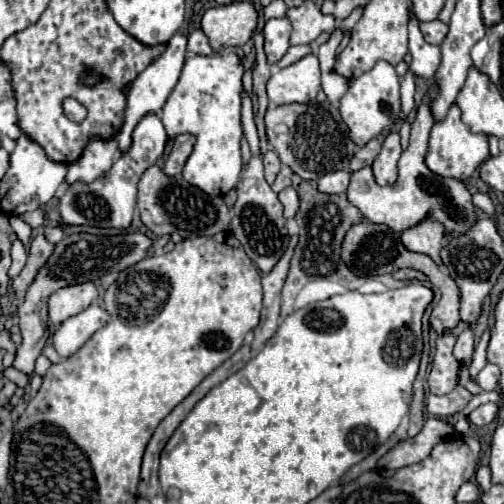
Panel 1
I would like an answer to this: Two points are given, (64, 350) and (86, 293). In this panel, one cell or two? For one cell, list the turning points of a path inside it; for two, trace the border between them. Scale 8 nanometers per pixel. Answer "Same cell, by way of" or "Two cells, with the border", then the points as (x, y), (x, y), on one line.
Two cells, with the border (54, 327), (58, 327), (66, 318), (71, 318), (82, 312), (82, 310), (87, 309), (89, 305), (98, 302)

